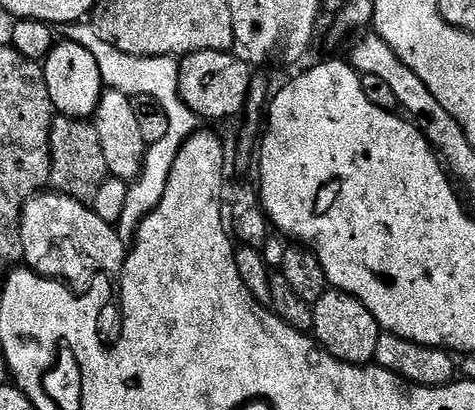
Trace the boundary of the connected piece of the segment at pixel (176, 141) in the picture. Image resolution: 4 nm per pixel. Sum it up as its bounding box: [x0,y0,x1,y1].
[66,23,200,243]

